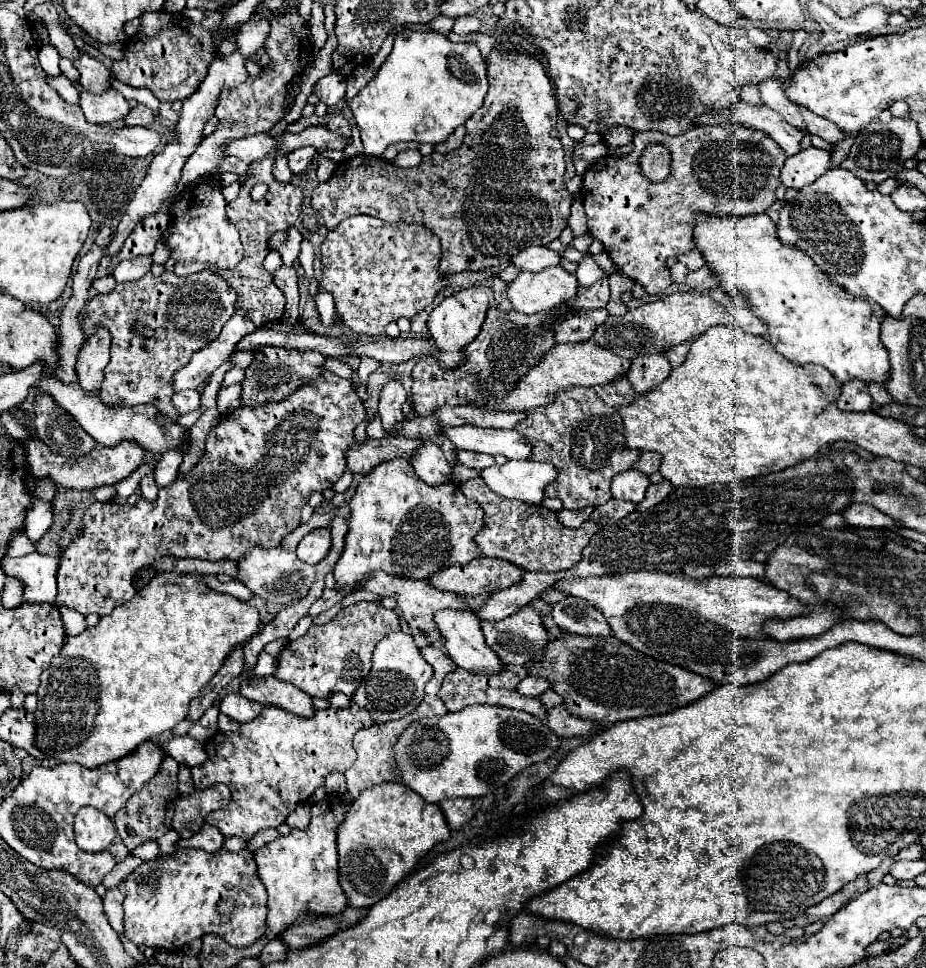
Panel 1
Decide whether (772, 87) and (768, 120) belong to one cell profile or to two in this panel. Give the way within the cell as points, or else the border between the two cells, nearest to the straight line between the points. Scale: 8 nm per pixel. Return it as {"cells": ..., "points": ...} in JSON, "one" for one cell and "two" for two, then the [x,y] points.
{"cells":"two","points":[[762,104],[779,113],[785,121],[800,129],[804,134]]}

